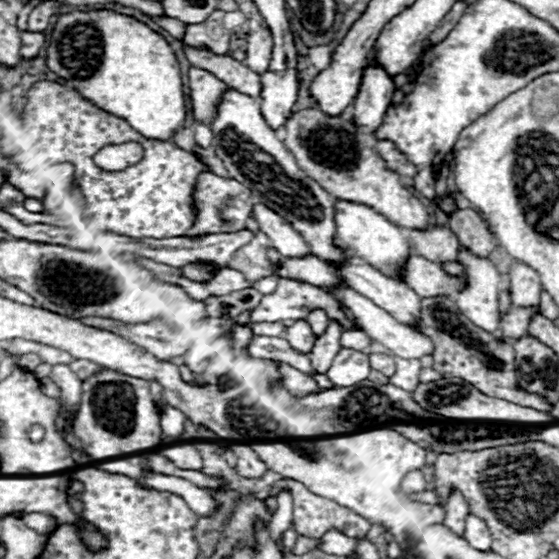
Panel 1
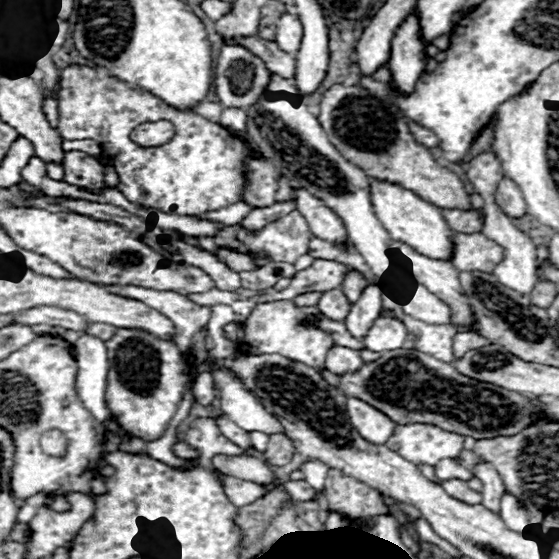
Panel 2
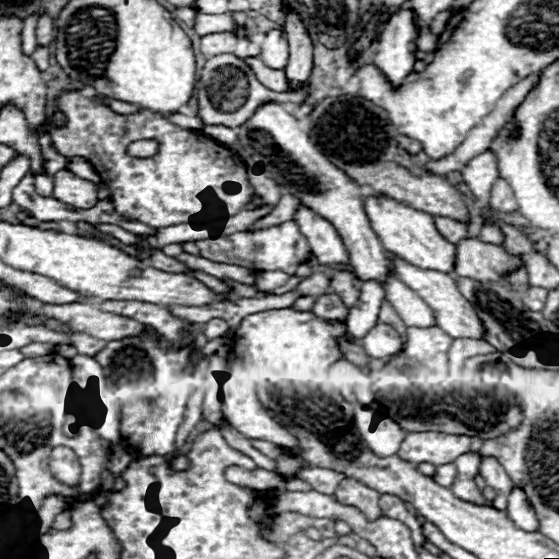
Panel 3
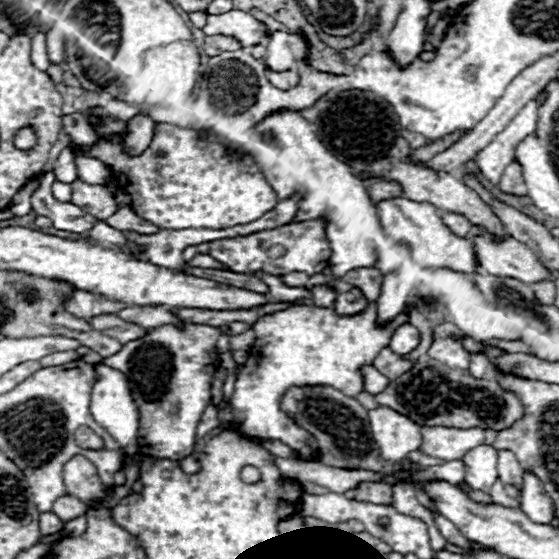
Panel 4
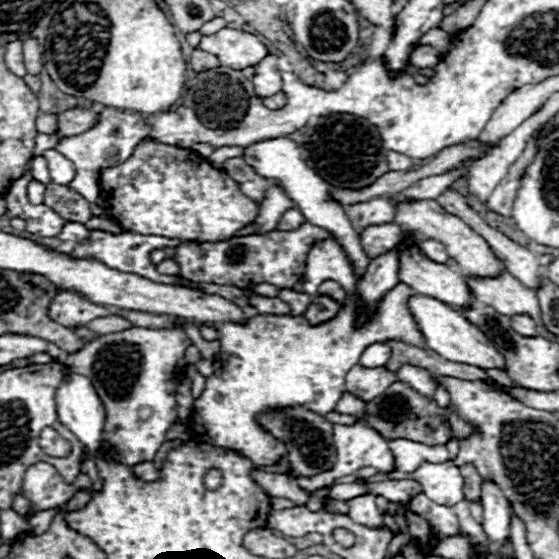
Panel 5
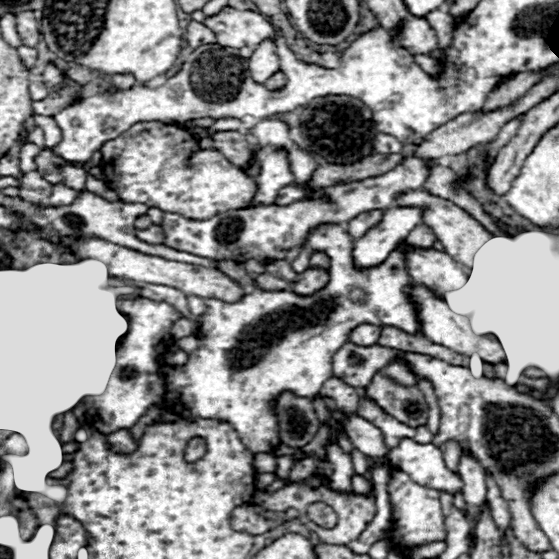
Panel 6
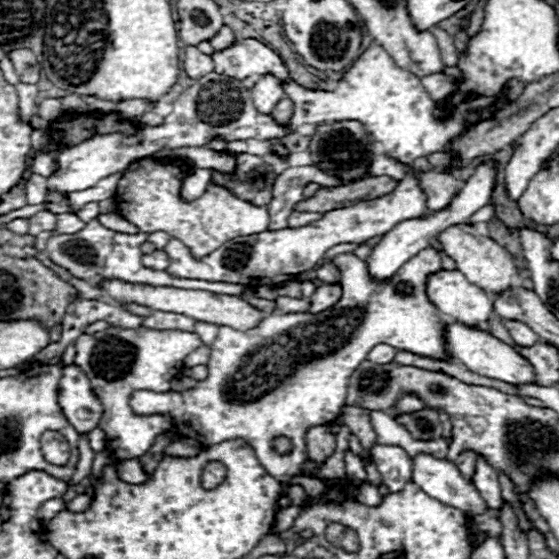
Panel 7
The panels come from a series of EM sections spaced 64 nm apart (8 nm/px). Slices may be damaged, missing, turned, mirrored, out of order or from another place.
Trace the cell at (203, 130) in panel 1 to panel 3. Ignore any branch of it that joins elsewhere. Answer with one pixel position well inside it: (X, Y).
(224, 134)

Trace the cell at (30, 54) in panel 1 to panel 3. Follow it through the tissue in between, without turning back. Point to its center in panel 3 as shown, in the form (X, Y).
(42, 57)

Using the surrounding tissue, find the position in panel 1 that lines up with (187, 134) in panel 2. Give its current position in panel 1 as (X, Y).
(155, 157)

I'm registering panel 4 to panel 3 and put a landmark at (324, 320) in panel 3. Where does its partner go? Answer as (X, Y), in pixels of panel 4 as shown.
(345, 320)

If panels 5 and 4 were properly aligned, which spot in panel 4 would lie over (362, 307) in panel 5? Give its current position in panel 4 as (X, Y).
(392, 291)

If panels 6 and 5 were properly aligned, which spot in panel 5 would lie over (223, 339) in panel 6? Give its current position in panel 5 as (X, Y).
(236, 365)

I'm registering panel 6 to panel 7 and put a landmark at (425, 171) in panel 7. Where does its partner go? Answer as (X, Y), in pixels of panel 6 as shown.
(419, 153)

